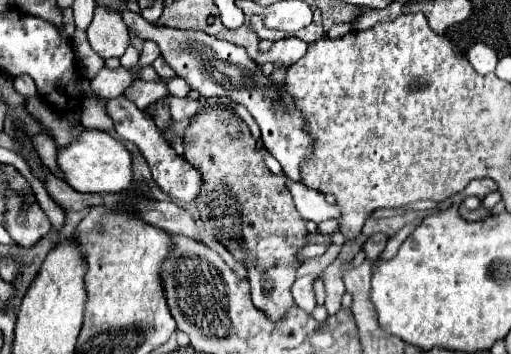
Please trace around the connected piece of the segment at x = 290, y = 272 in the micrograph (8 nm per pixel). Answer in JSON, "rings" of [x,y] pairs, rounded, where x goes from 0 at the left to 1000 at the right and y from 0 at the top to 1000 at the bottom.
{"rings":[[[409,316],[397,328],[386,328],[374,339],[374,350],[362,367],[362,446],[397,486],[401,497],[401,525],[382,565],[389,582],[393,627],[405,661],[421,667],[429,684],[436,684],[448,712],[483,751],[487,763],[487,797],[491,797],[491,836],[499,870],[507,870],[530,910],[550,910],[562,887],[562,876],[573,864],[569,842],[569,808],[577,797],[577,763],[585,740],[577,734],[577,718],[585,701],[597,695],[589,678],[601,661],[597,627],[589,605],[581,599],[573,559],[566,537],[558,531],[558,503],[538,497],[526,486],[526,475],[515,458],[515,429],[503,418],[491,373],[479,362],[476,384],[456,395],[440,373],[440,362],[429,350],[425,322]]]}

